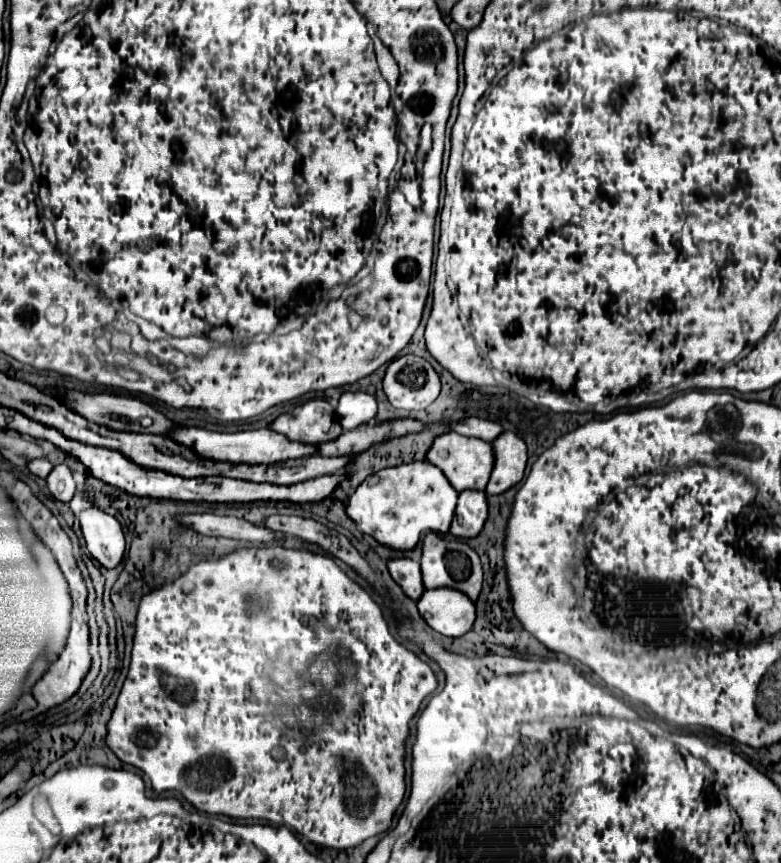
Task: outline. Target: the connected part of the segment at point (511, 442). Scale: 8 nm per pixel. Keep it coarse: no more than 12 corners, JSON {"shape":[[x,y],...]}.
{"shape":[[509,430],[491,442],[495,466],[485,492],[523,478],[527,446]]}

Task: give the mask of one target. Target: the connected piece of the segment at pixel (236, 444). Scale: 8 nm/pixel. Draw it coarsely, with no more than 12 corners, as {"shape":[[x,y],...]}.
{"shape":[[177,428],[169,434],[199,456],[273,464],[315,454],[267,428],[223,433]]}

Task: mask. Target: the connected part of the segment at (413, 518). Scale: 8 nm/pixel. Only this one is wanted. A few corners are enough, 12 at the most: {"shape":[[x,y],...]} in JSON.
{"shape":[[429,462],[367,476],[345,512],[409,550],[449,532],[459,492]]}

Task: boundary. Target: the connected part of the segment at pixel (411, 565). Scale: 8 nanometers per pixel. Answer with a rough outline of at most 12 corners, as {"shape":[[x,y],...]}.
{"shape":[[411,558],[387,562],[391,578],[409,598],[425,590],[419,564]]}

